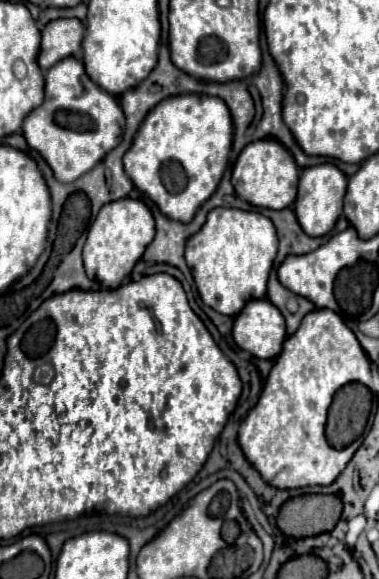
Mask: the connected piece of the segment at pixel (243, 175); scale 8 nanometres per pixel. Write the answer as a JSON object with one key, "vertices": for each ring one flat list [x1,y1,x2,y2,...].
{"vertices":[[265,138,265,140,255,140,243,148,233,166,231,184,235,192,249,204,259,208,283,210,289,208,297,196,297,178,299,178,299,168,291,152,281,142]]}

